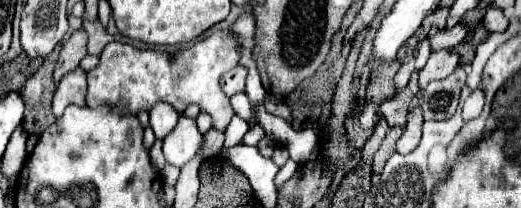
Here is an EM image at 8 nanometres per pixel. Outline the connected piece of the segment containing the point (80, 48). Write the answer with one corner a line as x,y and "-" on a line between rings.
76,30
68,42
64,42
60,56
58,56
58,64
54,70
54,80
60,82
62,76
74,68
78,68
78,62
86,56
86,40
88,34
86,30

